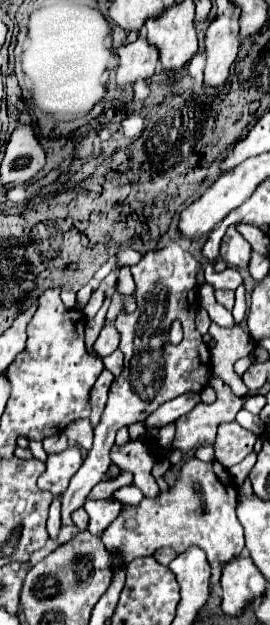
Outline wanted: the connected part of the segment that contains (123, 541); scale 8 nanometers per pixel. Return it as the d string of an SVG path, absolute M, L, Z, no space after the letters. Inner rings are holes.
M189 458L177 476L177 482L169 490L159 492L157 498L143 498L139 506L123 506L121 514L101 536L105 548L119 554L123 558L121 564L125 566L133 558L153 556L165 546L185 552L185 548L195 544L205 550L209 564L223 564L239 556L245 546L245 538L243 526L235 514L237 486L227 472L219 472L221 468L223 466L217 460L201 462L197 458ZM197 482L203 486L201 494L195 494Z

